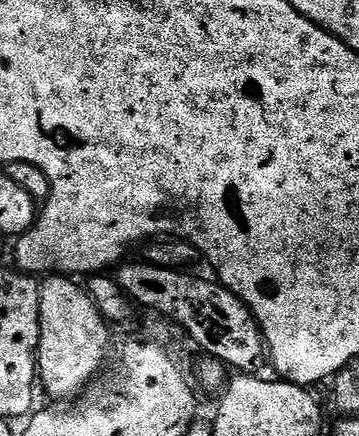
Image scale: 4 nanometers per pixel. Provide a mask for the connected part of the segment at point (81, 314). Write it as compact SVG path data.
M55 273L44 278L39 288L37 379L55 401L71 401L84 394L111 347L112 328L86 290L75 283L74 278Z

